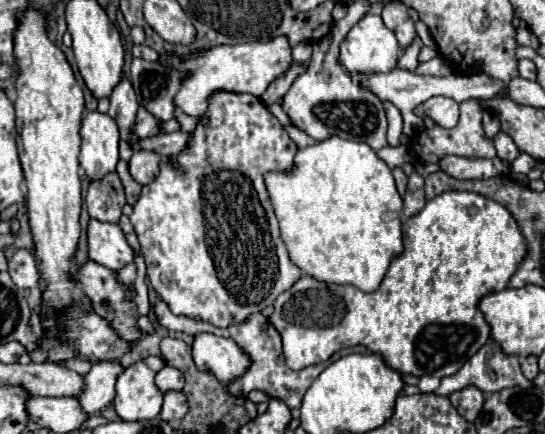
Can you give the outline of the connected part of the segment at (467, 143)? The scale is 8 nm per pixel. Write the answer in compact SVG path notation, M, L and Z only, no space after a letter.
M467 100L465 104L461 104L461 118L457 122L457 128L445 130L441 126L435 126L431 130L419 132L417 138L415 138L415 144L411 146L415 158L421 160L421 162L439 162L439 158L443 158L445 154L467 156L467 158L493 158L495 156L493 142L489 142L483 134L483 111L481 106L477 104L477 100Z

